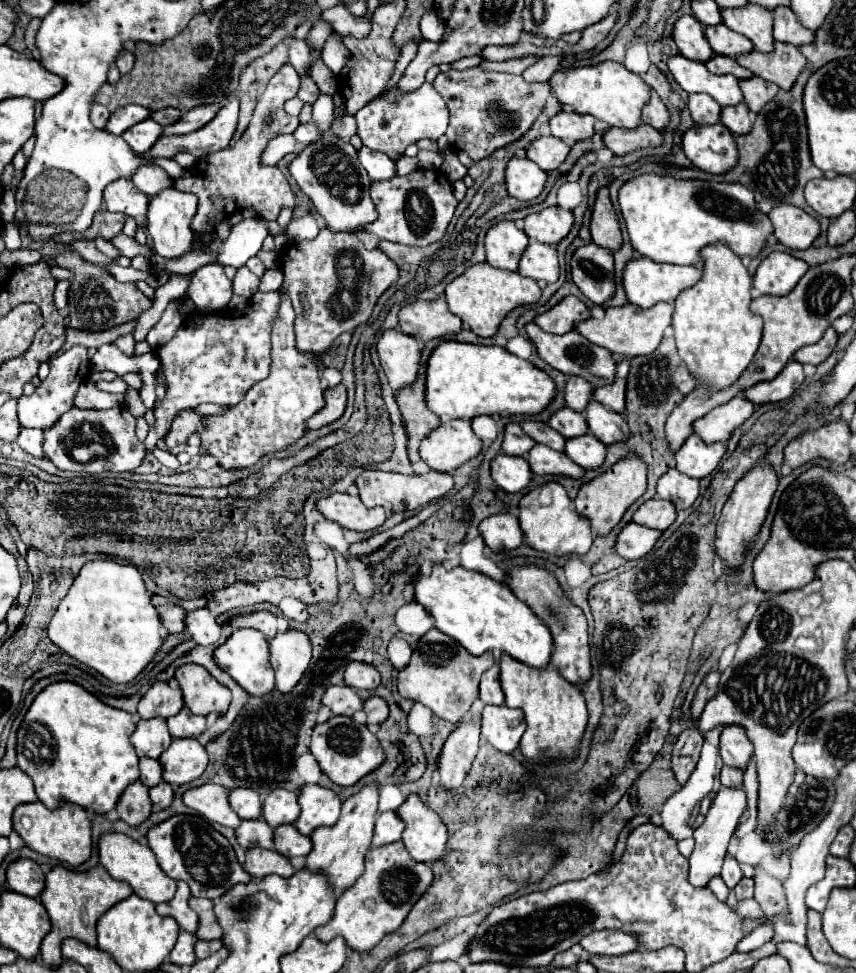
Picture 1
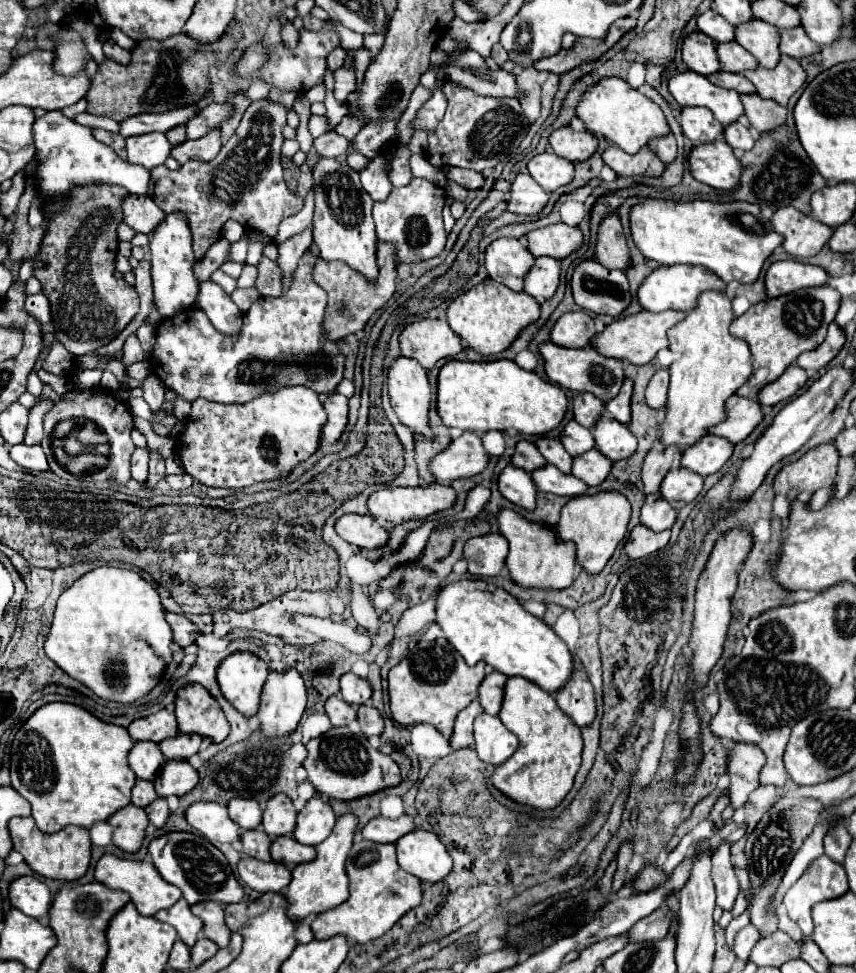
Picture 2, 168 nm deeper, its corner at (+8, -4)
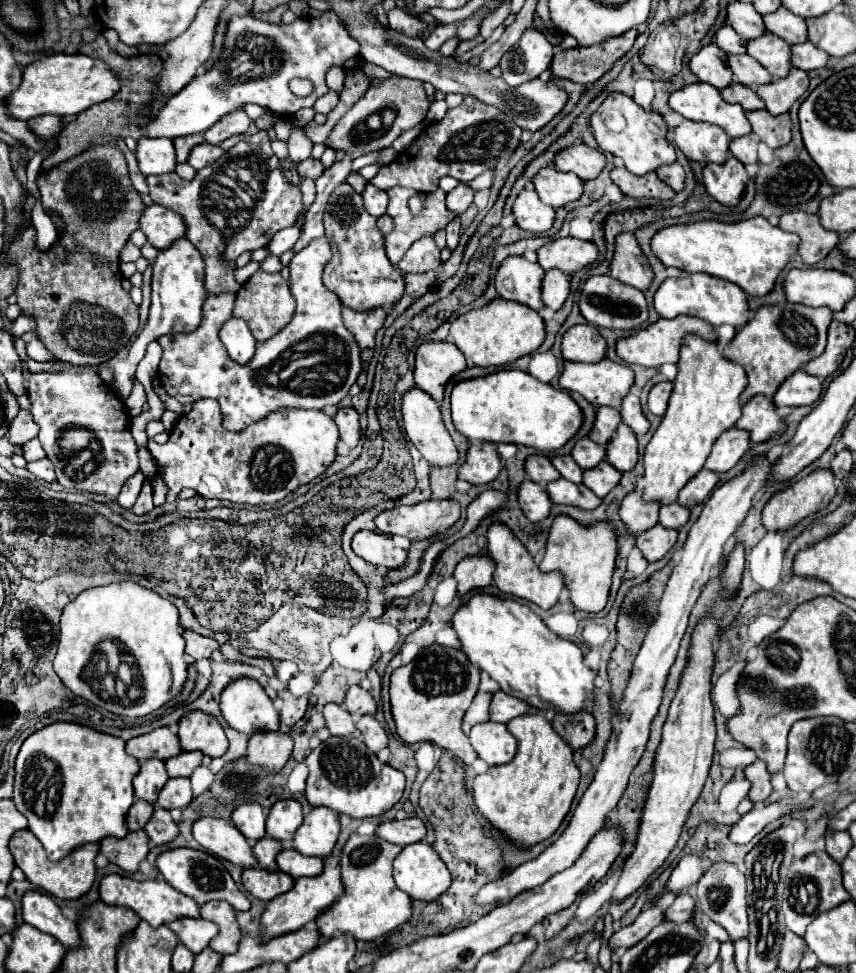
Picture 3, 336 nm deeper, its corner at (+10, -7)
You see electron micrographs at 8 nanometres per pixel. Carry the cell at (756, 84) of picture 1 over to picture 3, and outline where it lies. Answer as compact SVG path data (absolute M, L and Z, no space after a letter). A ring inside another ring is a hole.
M766 109L764 111L746 111L746 117L752 125L752 131L764 141L768 147L776 149L782 147L790 141L790 117L788 113L784 115L770 115Z

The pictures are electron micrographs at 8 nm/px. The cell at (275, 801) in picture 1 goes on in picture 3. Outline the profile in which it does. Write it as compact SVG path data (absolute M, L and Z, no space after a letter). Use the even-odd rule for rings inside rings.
M296 799L276 801L266 817L266 835L282 843L288 843L292 841L296 829L300 827L302 817L304 817L302 805Z

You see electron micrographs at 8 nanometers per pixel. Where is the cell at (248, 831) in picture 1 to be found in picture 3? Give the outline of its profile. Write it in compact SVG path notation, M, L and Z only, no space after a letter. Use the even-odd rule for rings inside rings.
M264 837L260 841L254 843L252 847L256 859L258 859L258 867L260 869L266 869L266 871L276 871L276 853L282 851L282 843L276 841L276 839L270 839L270 837Z

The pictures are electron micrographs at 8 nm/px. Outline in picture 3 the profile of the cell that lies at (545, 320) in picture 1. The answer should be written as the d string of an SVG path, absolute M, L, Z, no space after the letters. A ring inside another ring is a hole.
M574 325L562 337L562 357L566 361L596 363L604 357L606 341L594 325Z

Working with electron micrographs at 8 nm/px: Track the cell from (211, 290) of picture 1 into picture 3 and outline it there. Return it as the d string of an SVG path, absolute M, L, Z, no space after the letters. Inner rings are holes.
M230 317L226 323L222 323L222 327L220 327L220 341L226 347L228 355L234 361L238 361L238 363L246 363L254 355L256 339L252 337L252 333L246 327L244 319Z

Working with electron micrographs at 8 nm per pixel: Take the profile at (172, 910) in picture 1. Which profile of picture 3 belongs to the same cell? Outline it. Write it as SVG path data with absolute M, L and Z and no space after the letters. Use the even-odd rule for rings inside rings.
M176 919L172 923L166 923L176 935L178 939L192 951L192 953L200 953L204 947L208 947L210 939L218 933L216 923L212 921L204 921L204 919Z

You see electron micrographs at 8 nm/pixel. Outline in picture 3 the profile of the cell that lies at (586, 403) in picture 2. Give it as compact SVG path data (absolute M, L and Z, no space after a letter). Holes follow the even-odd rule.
M598 407L598 409L596 409L594 425L592 425L588 437L590 437L592 441L596 441L598 445L606 445L606 443L610 441L610 437L614 435L618 423L620 423L620 411L618 411L618 409Z

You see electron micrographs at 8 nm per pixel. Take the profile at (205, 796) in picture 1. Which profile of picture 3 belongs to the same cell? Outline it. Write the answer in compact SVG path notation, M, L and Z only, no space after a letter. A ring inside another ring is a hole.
M204 817L204 819L196 819L196 823L192 825L192 833L194 833L194 839L208 853L218 855L226 861L232 861L240 867L256 865L252 845L248 845L244 835L240 835L240 831L232 823L224 819Z

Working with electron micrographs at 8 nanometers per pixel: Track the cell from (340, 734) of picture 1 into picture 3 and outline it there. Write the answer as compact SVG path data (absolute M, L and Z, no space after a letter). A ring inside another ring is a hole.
M330 737L320 743L306 757L308 781L306 799L312 807L324 805L336 813L350 817L376 817L394 807L404 793L404 775L382 763L368 747L356 737Z

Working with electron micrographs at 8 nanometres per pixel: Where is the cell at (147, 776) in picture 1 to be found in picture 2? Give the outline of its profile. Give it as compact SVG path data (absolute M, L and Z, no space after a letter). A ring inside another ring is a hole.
M136 780L134 792L132 792L132 804L138 808L146 808L148 804L152 804L158 798L158 794L154 792L154 784L146 782L146 780Z

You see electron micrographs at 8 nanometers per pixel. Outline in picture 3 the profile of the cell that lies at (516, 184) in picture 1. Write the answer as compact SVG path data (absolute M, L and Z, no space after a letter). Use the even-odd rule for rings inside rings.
M528 183L516 197L512 213L516 217L516 225L532 233L544 233L554 223L554 209L540 201L532 183Z

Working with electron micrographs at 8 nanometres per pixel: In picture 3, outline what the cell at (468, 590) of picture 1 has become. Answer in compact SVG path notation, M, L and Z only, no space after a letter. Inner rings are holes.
M484 591L474 593L470 601L456 609L452 617L452 629L456 631L462 651L468 655L468 661L486 671L504 693L514 695L528 705L560 713L576 713L584 709L586 693L594 691L594 675L582 661L582 649L576 643L554 635L538 615L534 615L524 603L516 599L502 599Z

